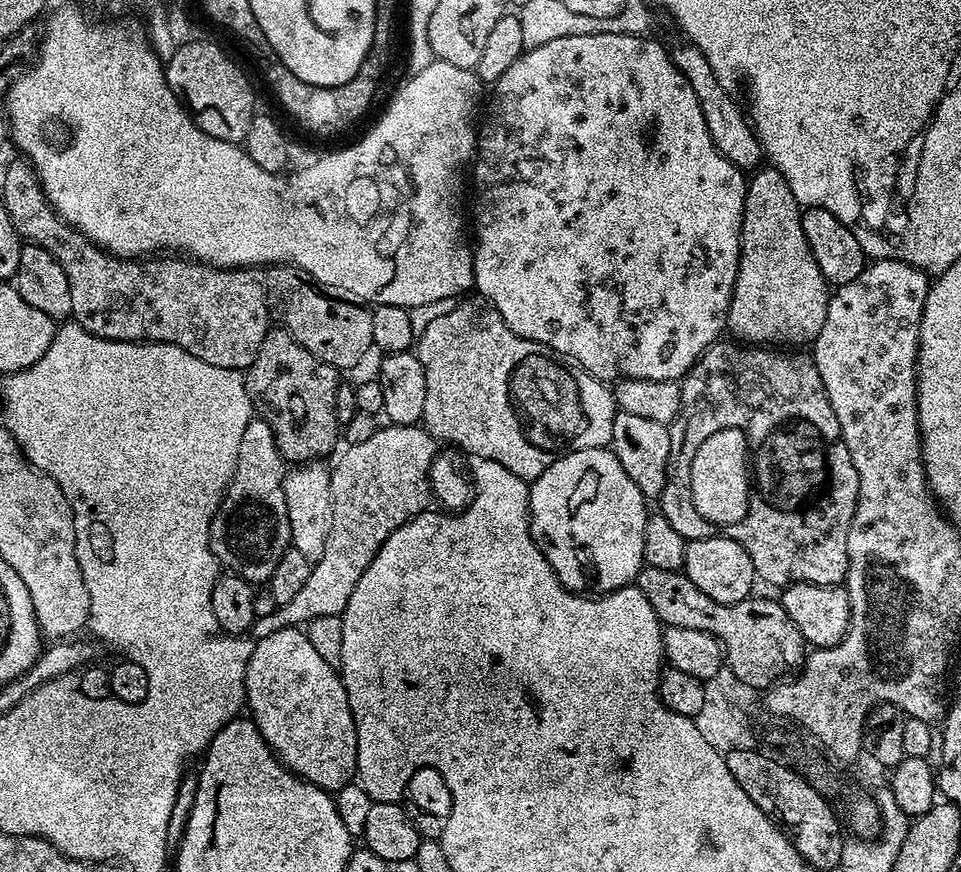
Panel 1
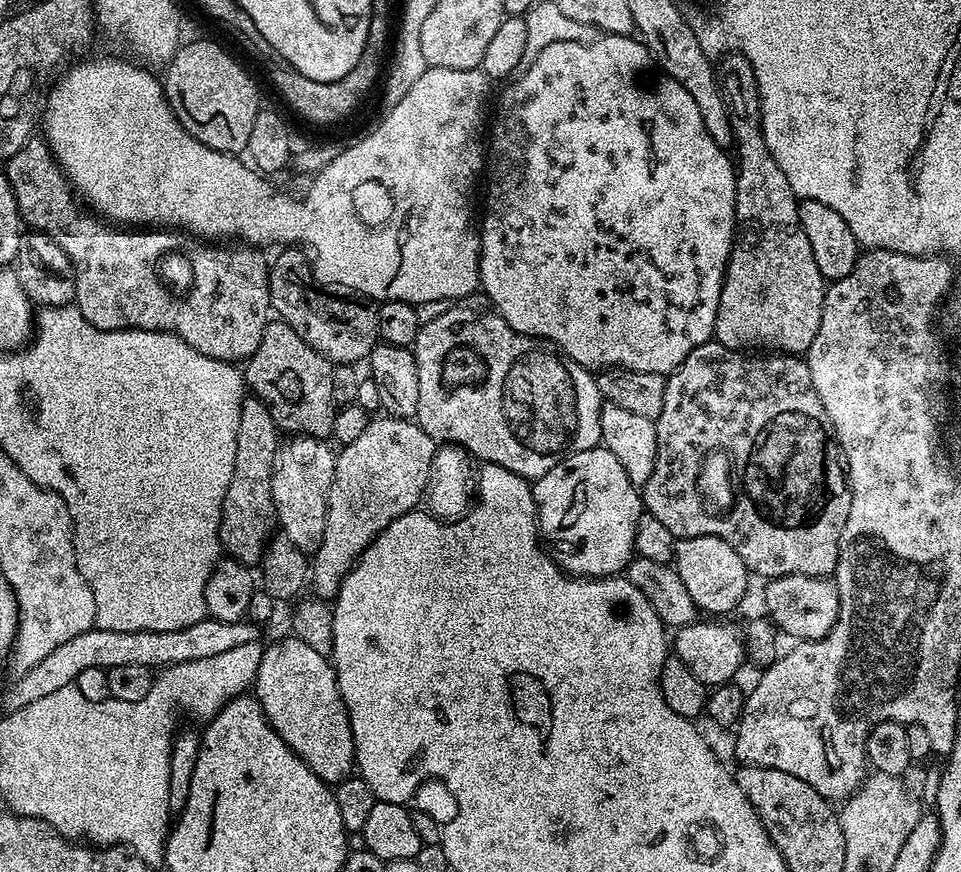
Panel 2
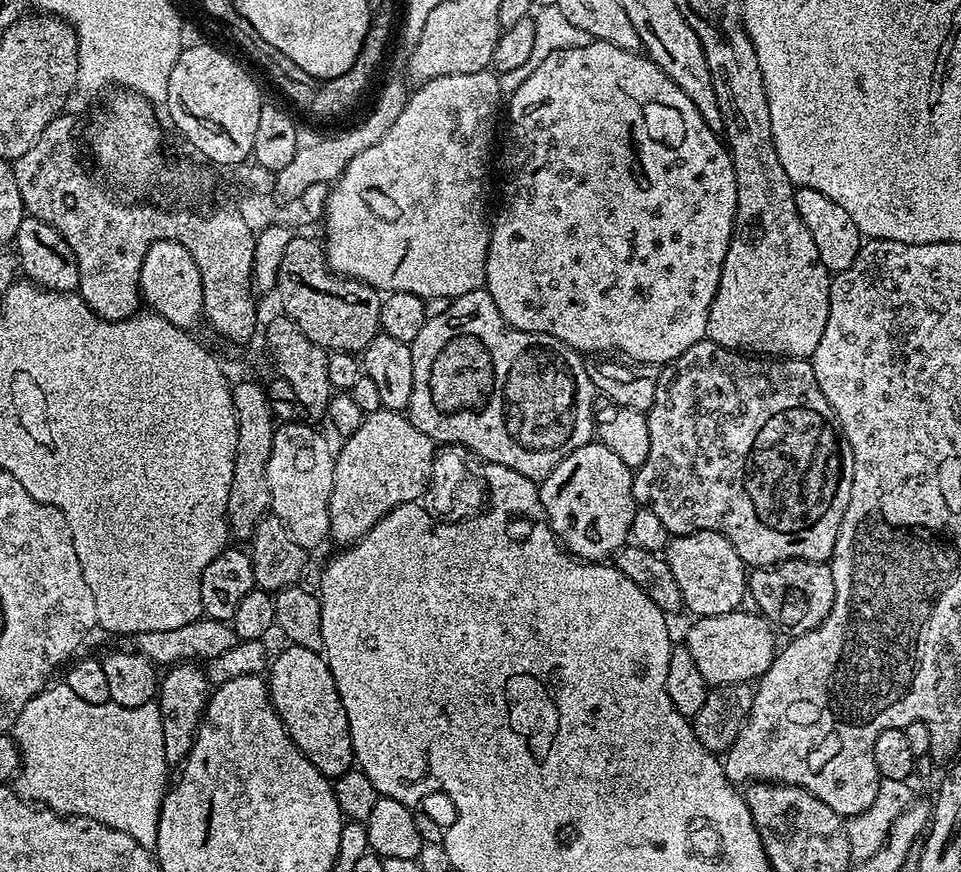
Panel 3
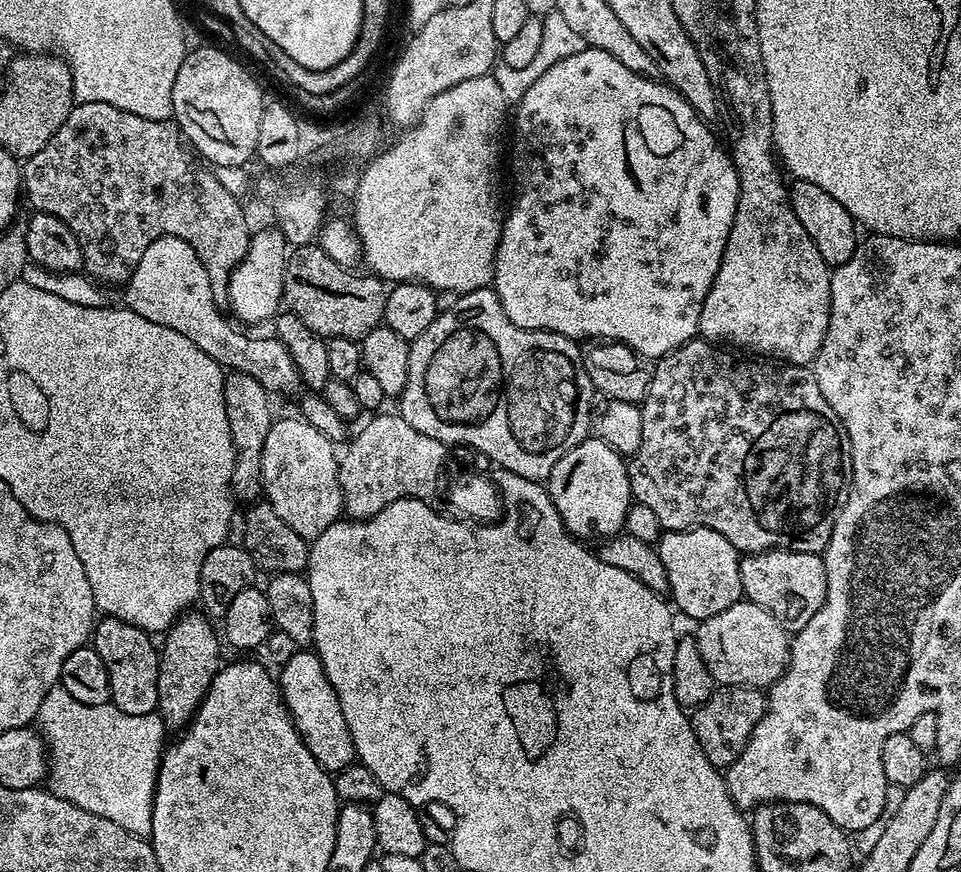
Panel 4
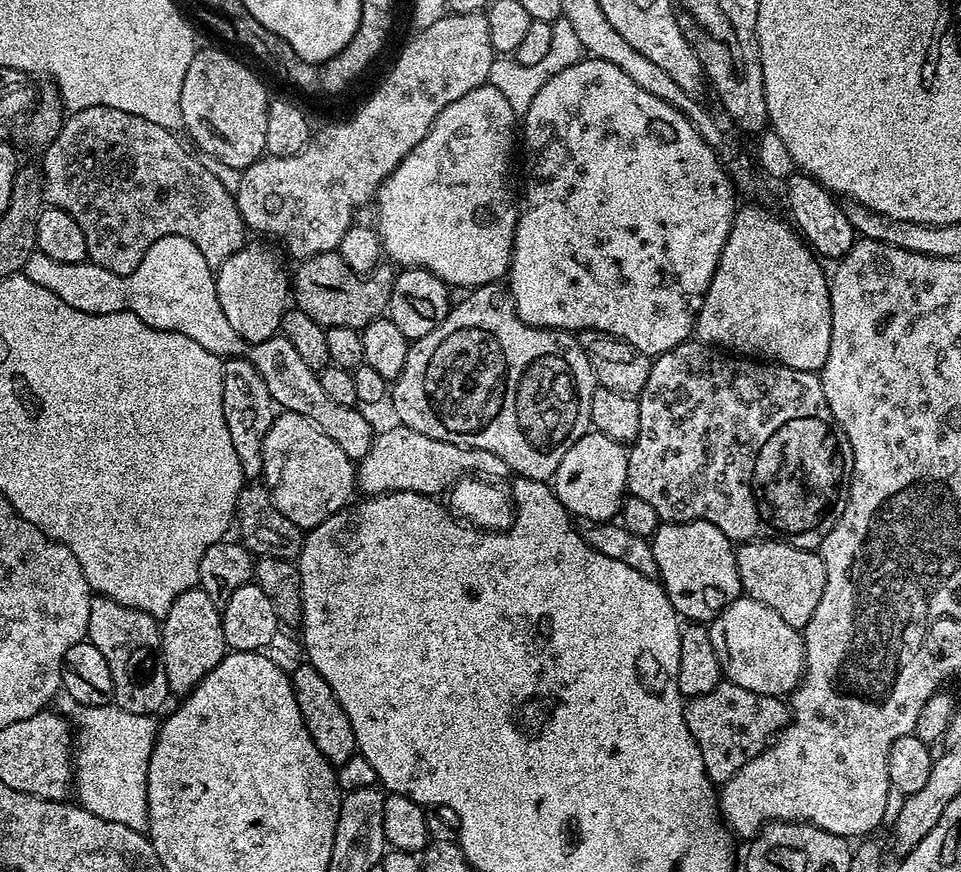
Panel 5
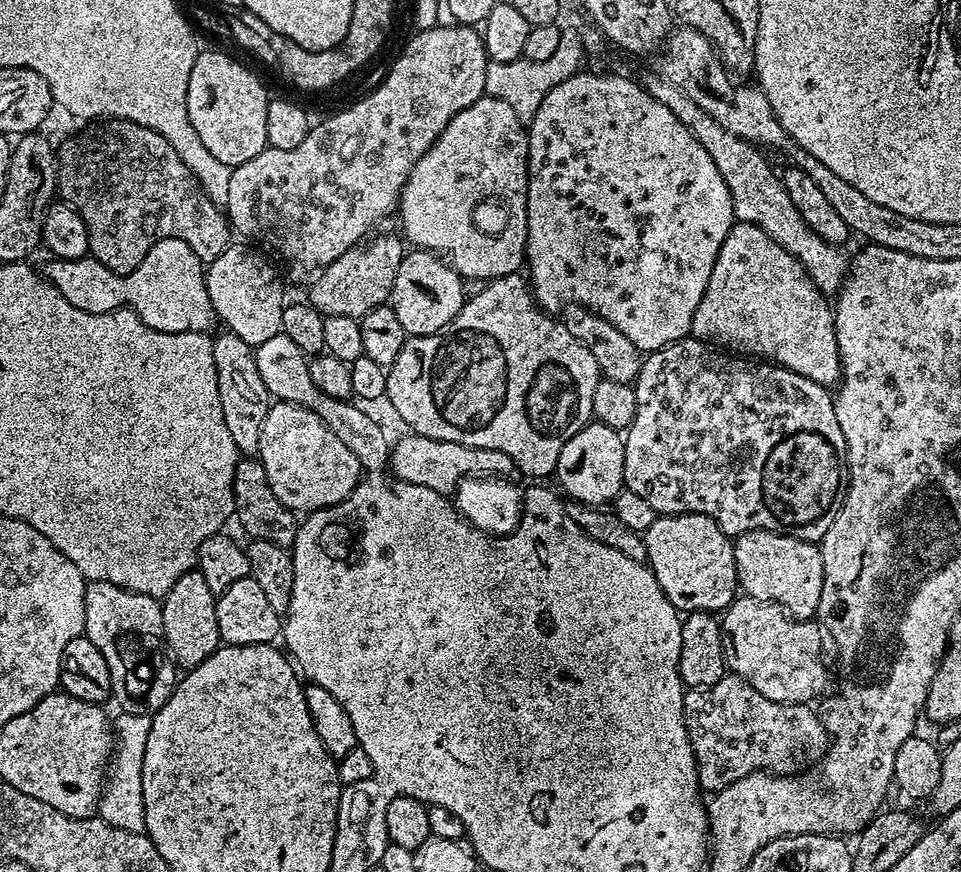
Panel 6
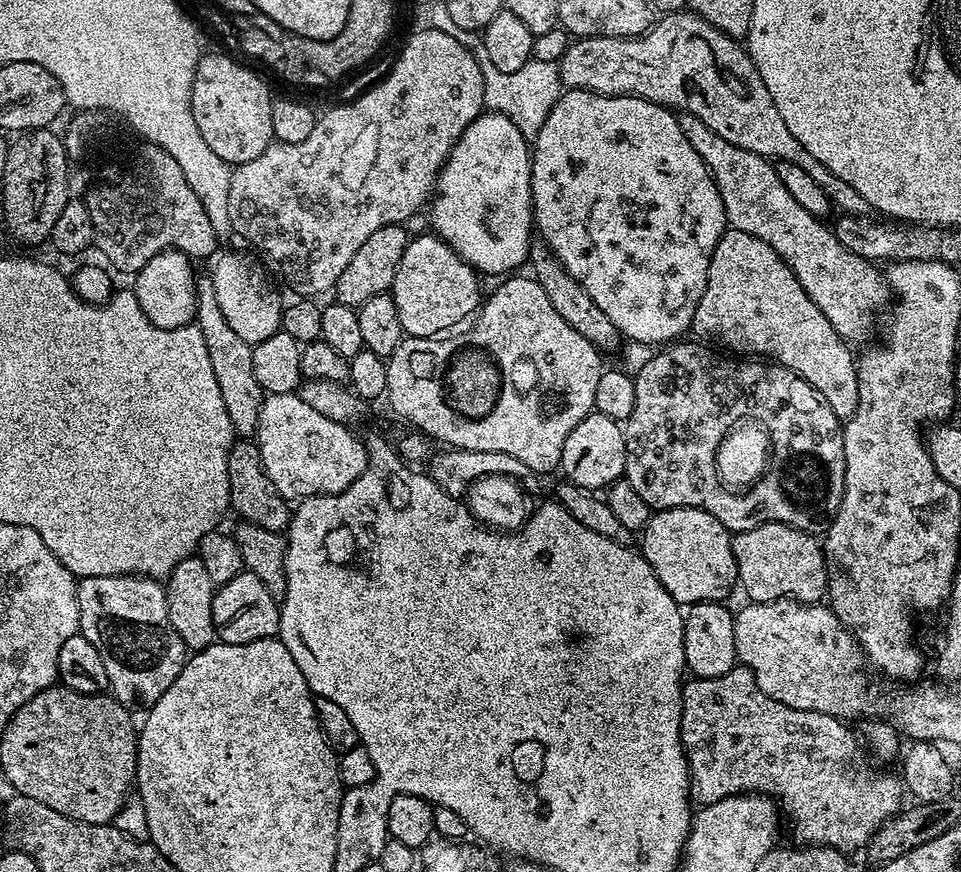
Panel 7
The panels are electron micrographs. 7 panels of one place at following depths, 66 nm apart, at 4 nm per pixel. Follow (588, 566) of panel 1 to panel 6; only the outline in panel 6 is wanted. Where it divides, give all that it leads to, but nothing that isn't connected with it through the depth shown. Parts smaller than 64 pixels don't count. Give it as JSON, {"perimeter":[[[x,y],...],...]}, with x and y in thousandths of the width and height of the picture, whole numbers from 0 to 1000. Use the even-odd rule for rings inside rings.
{"perimeter":[[[614,484],[609,491],[601,493],[601,498],[597,498],[597,502],[589,507],[589,511],[585,511],[576,546],[578,549],[583,549],[582,563],[591,573],[600,573],[610,580],[636,579],[641,568],[649,560],[649,500],[635,489]]]}

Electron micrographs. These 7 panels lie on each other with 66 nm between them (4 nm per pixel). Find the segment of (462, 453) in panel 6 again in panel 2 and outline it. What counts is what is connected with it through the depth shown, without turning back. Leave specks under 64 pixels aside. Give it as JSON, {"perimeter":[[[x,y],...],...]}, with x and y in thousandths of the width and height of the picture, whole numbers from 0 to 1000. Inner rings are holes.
{"perimeter":[[[403,475],[396,482],[384,481],[381,493],[370,506],[357,510],[350,524],[350,538],[341,568],[339,608],[335,622],[324,639],[323,670],[329,673],[328,682],[341,690],[349,685],[360,658],[375,641],[375,636],[391,620],[392,615],[406,599],[418,594],[418,589],[430,586],[442,572],[444,549],[447,548],[447,530],[455,516],[455,506],[447,503],[436,486],[425,479],[413,479]]]}

